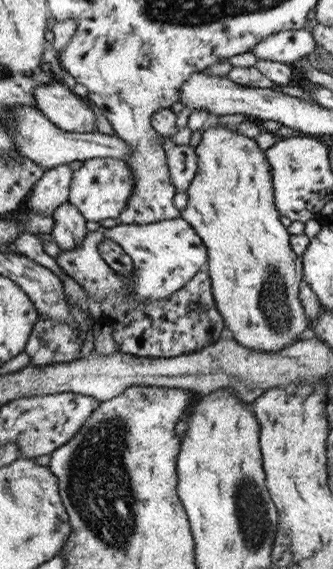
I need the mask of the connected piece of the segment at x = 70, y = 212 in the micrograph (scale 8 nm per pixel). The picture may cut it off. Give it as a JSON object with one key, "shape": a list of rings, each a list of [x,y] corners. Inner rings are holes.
{"shape":[[[68,202],[58,205],[51,214],[53,225],[49,235],[62,251],[76,248],[87,233],[82,215]]]}

